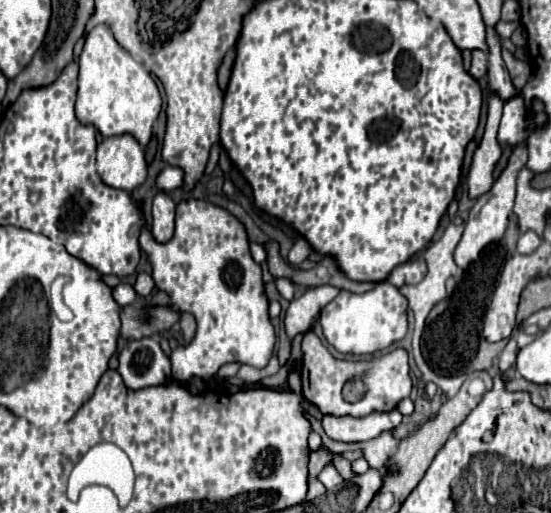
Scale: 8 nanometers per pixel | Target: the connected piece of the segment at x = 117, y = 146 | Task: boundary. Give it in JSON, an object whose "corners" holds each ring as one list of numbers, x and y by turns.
{"corners":[[132,135,108,137,98,145,96,171,108,187,132,191,146,181,144,149]]}

